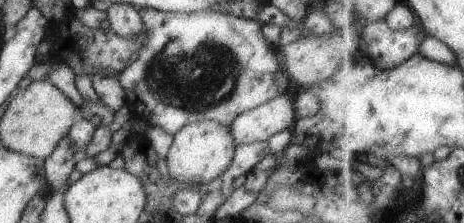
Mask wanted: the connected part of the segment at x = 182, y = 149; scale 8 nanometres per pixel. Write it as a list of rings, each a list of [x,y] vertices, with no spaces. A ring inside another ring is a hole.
[[[214,120],[185,124],[174,134],[173,142],[166,156],[169,176],[188,187],[198,189],[215,180],[232,165],[236,144],[231,129]]]

